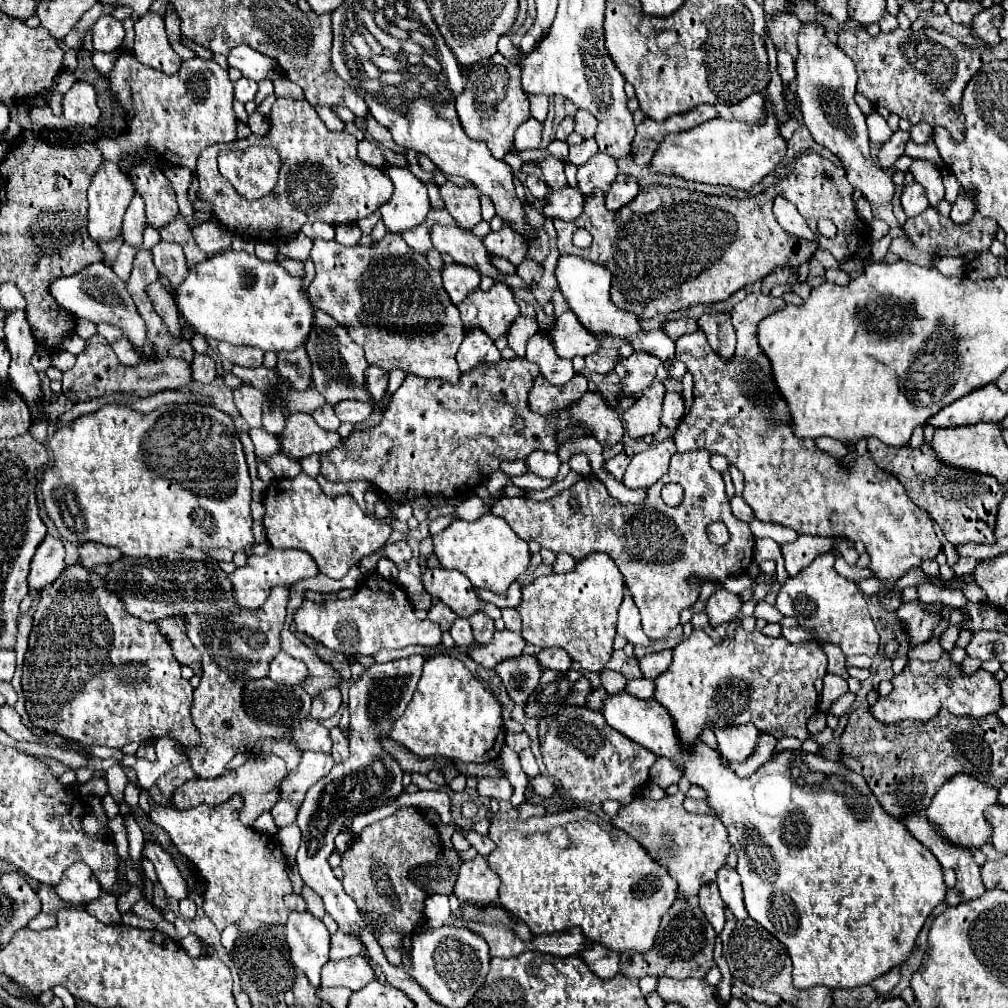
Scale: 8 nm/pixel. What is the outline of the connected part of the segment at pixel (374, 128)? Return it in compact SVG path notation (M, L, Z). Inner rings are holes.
M367 115L365 119L367 119L367 131L369 131L369 135L371 135L371 137L381 145L381 147L393 149L393 151L397 151L397 153L407 153L407 149L405 149L405 147L397 147L397 145L393 143L393 139L391 139L389 131L385 131L385 127L377 125L377 123L375 123L375 119L373 119L371 115Z

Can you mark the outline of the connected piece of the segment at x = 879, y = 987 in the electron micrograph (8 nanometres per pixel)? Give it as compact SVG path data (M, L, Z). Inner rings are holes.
M893 967L893 969L887 971L885 975L877 977L871 985L873 985L873 989L875 989L879 995L885 995L885 993L889 993L897 983L899 983L899 967Z

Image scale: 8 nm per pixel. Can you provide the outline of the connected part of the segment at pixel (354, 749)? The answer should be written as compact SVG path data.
M407 657L389 663L377 663L349 687L349 759L335 765L329 775L325 775L307 791L297 815L297 825L303 833L301 847L297 851L297 867L301 879L323 899L325 911L337 921L343 933L357 935L353 927L365 927L365 923L361 923L355 901L343 891L341 881L333 875L327 859L335 851L333 839L347 819L387 805L395 801L403 791L403 769L383 749L383 739L389 737L393 723L403 715L409 699L413 697L417 679L421 677L421 665L423 661L407 661Z

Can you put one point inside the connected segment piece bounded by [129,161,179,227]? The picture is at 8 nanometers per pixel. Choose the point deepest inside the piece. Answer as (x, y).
(160, 205)

